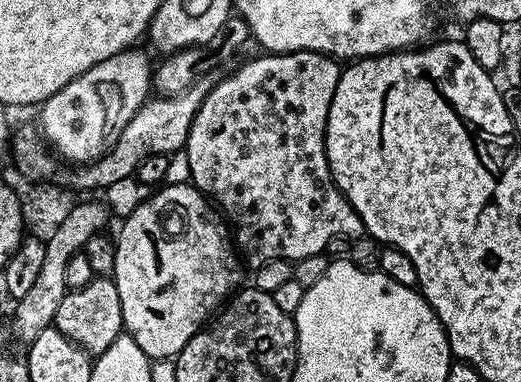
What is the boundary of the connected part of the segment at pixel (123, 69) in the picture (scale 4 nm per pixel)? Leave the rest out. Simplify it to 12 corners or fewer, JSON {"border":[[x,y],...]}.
{"border":[[131,46],[42,101],[40,132],[85,166],[152,92]]}

